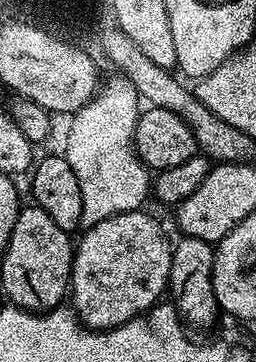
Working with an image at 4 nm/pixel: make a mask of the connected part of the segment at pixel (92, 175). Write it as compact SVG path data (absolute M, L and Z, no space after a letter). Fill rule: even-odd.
M113 75L108 85L97 91L92 101L82 106L75 113L70 131L69 145L66 147L64 159L70 162L70 170L74 170L74 178L78 178L78 190L84 195L81 225L91 226L102 222L102 218L134 211L145 207L144 199L150 196L150 169L138 158L136 147L133 146L136 119L142 111L142 101L136 93L136 87L124 76Z

